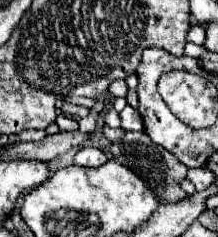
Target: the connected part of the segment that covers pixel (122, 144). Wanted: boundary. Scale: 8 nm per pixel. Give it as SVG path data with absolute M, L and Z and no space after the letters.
M125 132L121 140L111 142L109 152L113 154L115 160L119 160L121 164L125 164L129 170L133 170L135 174L139 174L139 178L153 188L155 196L159 196L159 200L163 204L167 202L177 202L183 200L187 194L181 190L179 182L185 178L187 168L183 164L177 164L177 160L173 160L173 156L169 156L169 152L165 152L165 148L161 148L159 144L153 144L151 138L145 132Z

